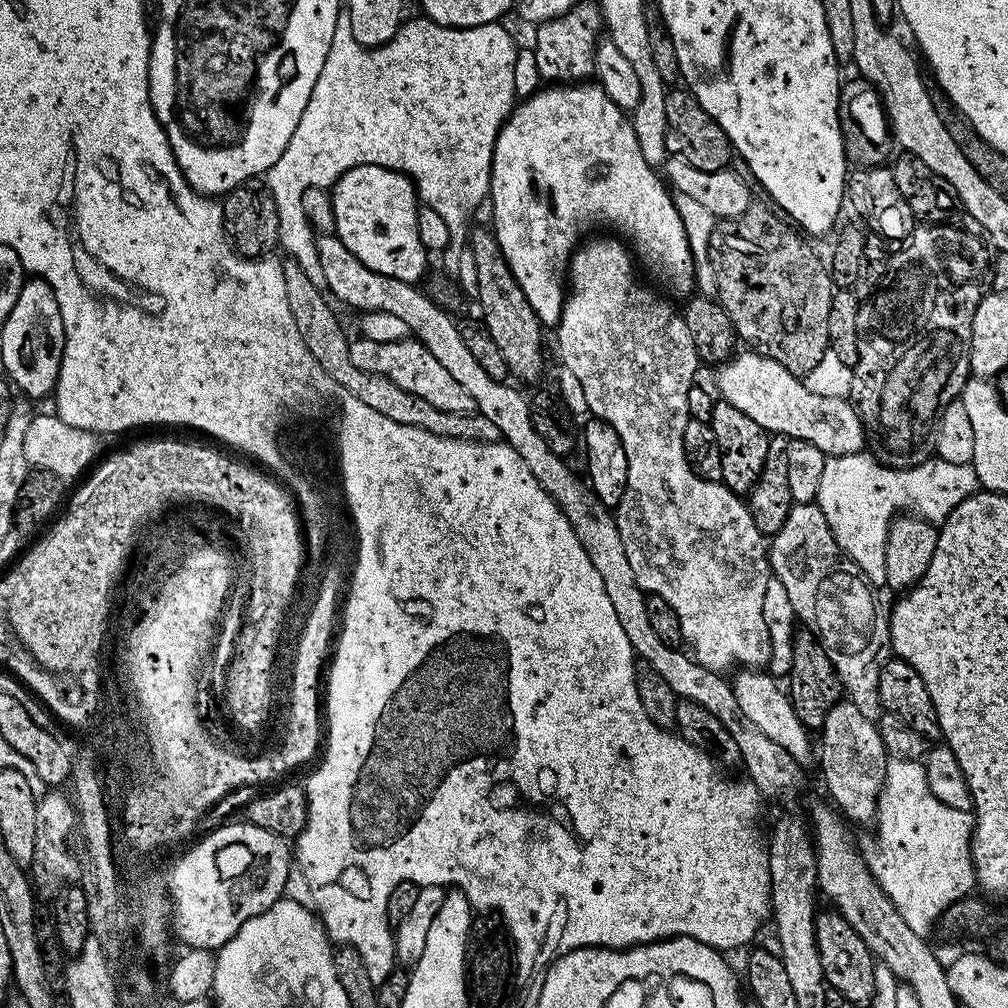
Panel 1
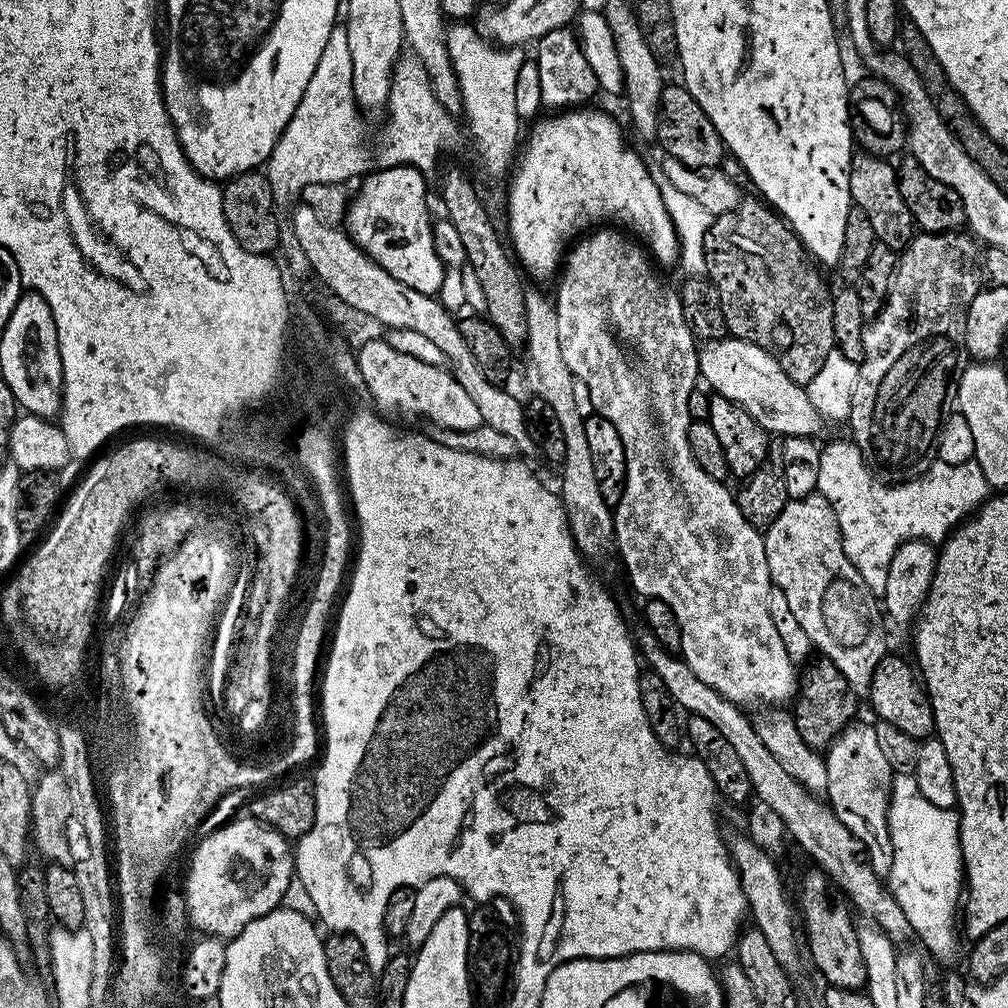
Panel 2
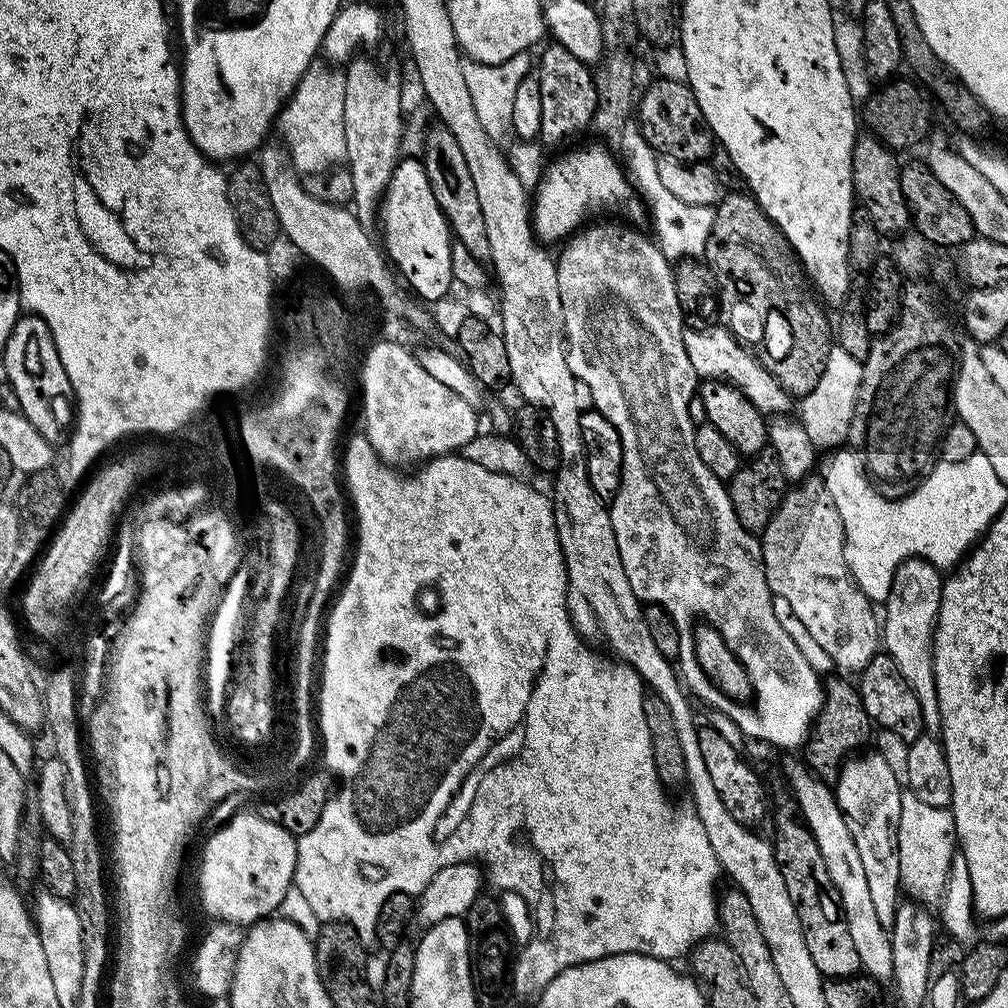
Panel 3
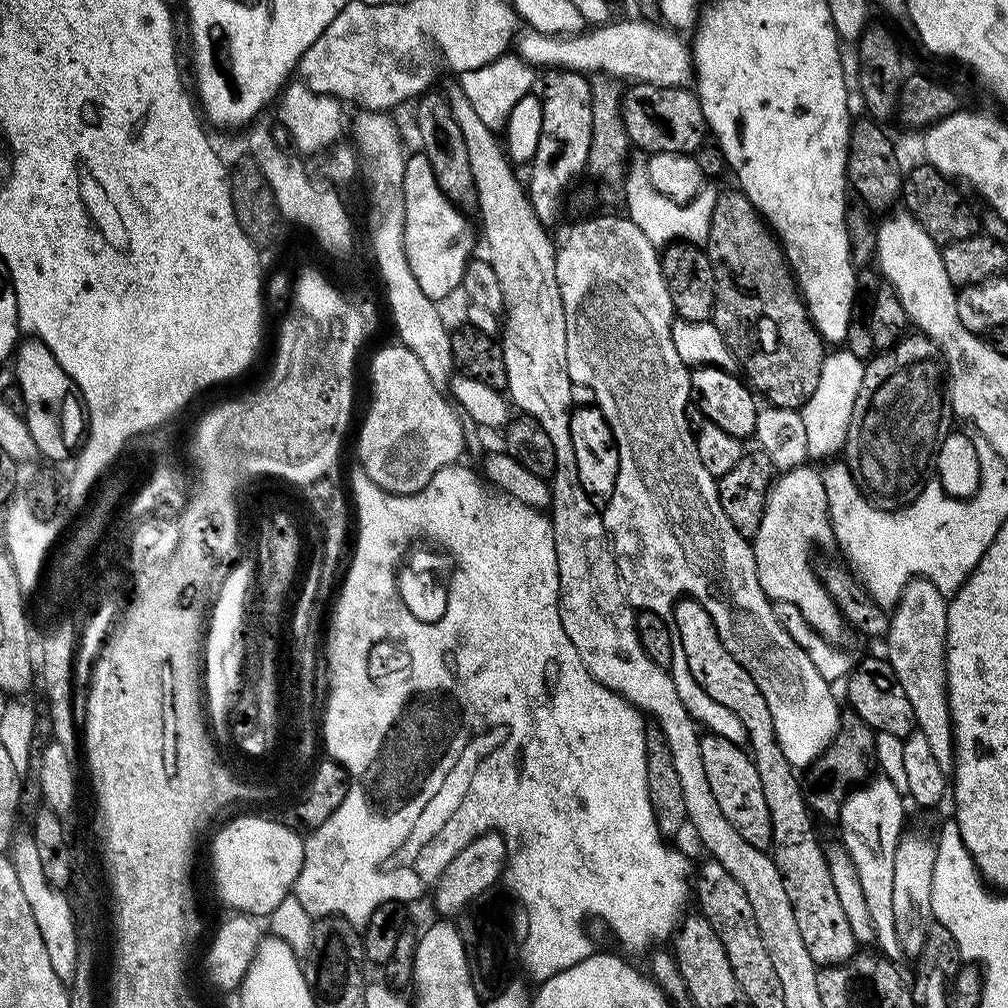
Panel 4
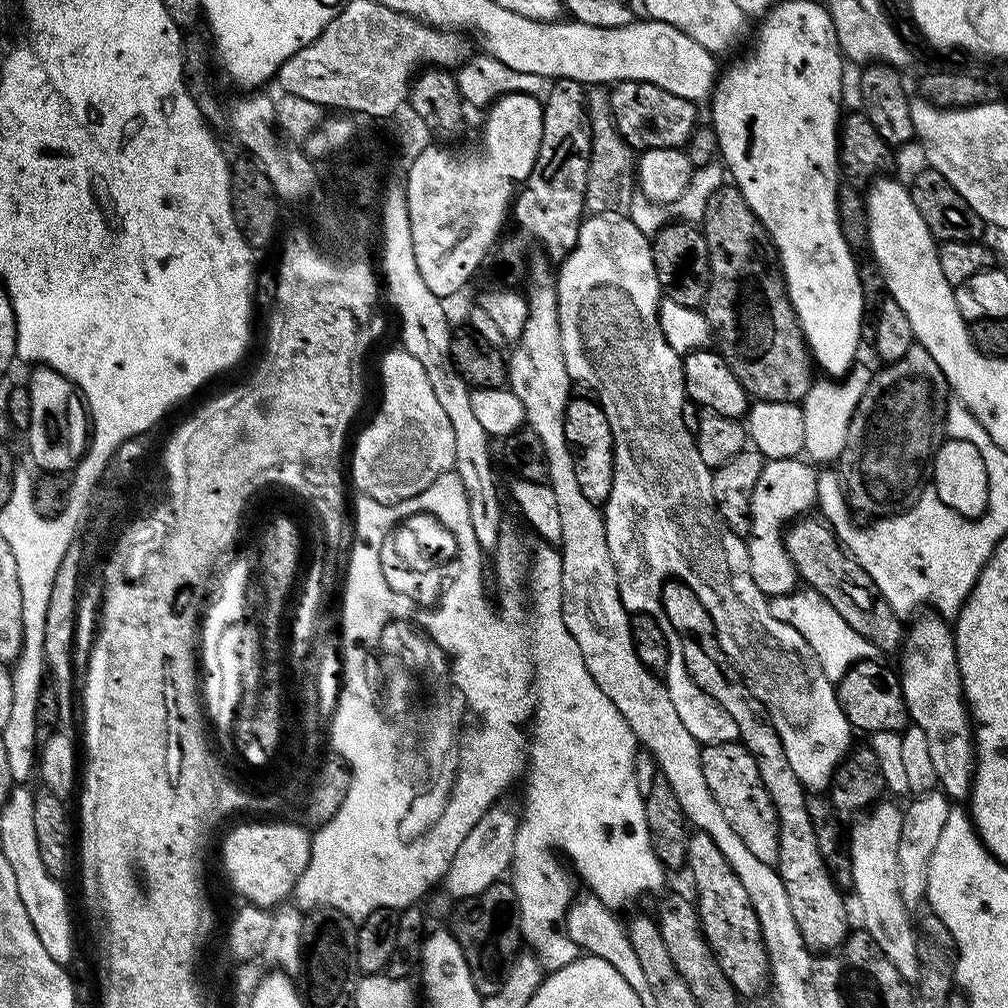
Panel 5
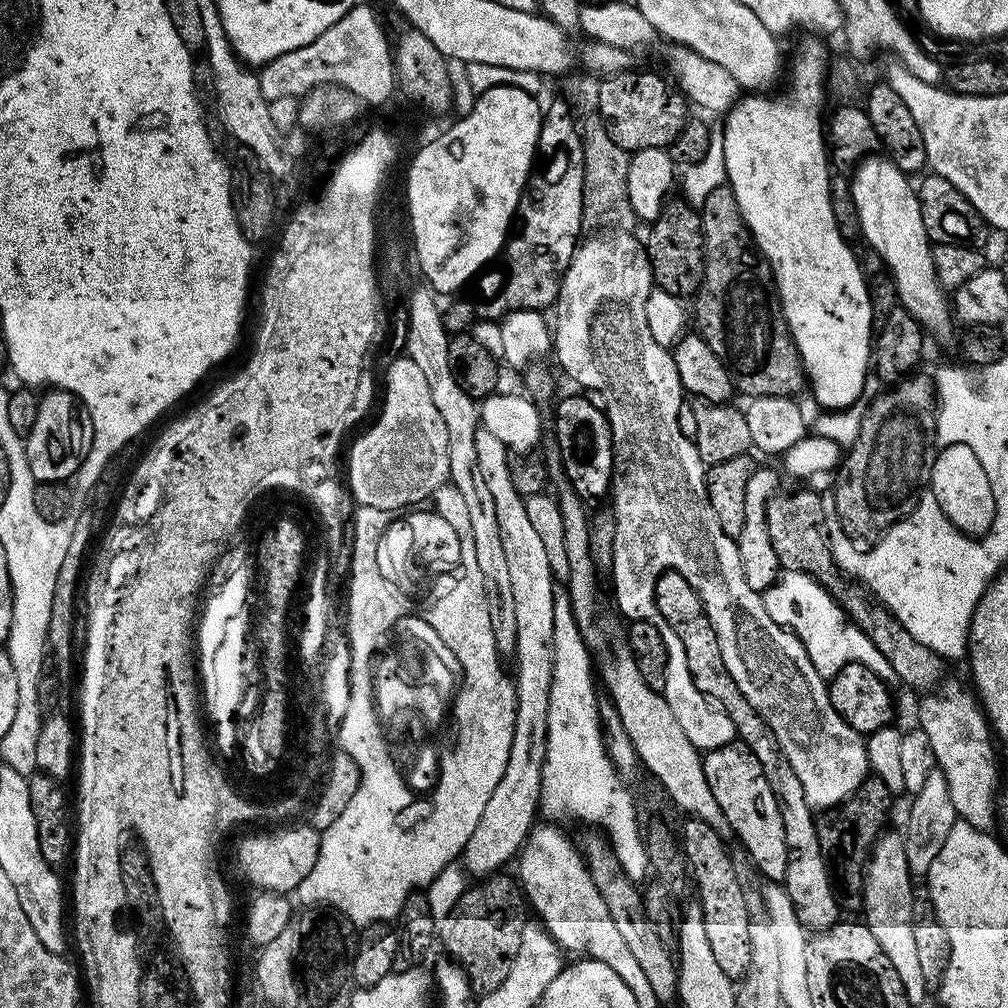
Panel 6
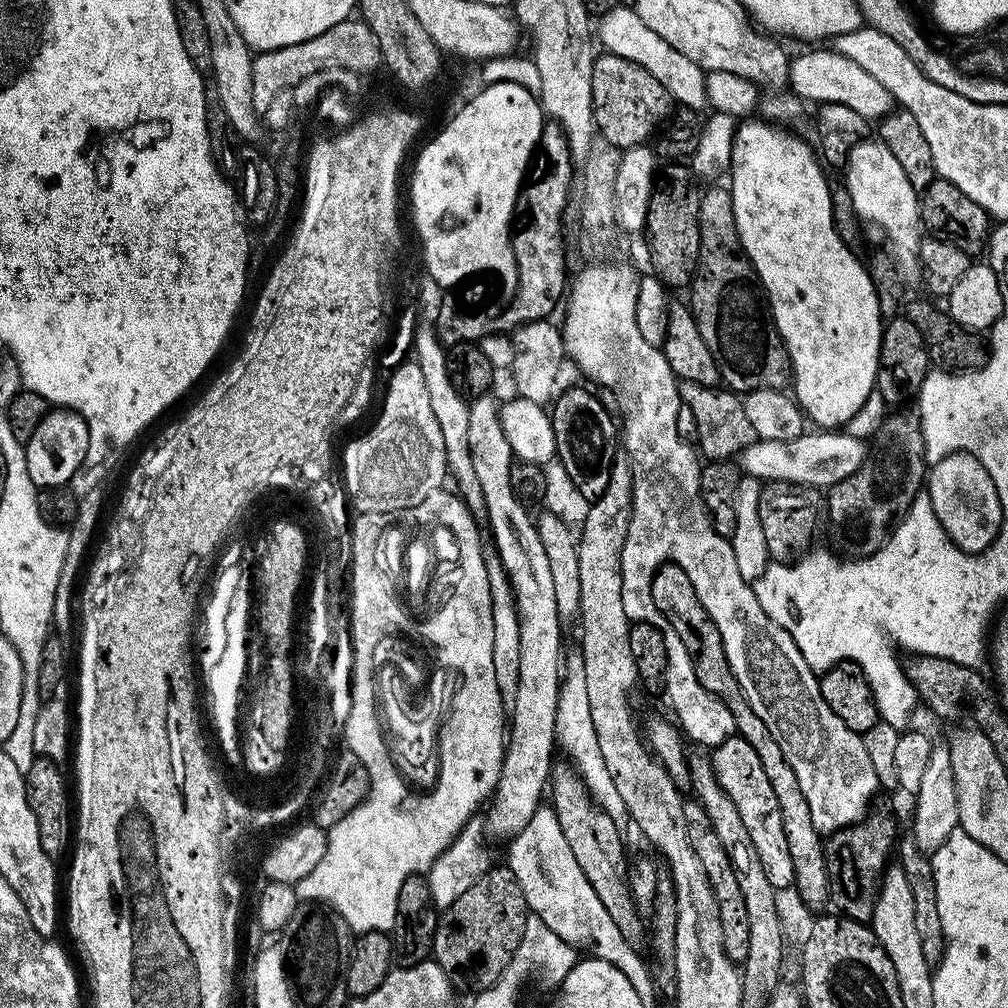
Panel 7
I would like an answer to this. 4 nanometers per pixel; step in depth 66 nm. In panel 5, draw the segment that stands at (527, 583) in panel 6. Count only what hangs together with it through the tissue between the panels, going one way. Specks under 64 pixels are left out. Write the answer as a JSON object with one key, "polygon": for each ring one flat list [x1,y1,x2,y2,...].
{"polygon":[[494,806,482,815,477,825,470,830,470,834,463,839,462,846,454,854,442,881,449,897,467,898,482,894,482,890,497,883,503,877,500,875,503,872,505,875,511,869,518,816,515,811,512,813,510,809,500,807]]}

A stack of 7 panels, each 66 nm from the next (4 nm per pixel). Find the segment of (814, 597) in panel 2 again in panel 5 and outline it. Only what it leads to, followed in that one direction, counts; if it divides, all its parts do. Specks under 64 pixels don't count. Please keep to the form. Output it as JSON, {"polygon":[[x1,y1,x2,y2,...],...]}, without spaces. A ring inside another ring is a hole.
{"polygon":[[807,459,770,460,758,477,758,486,750,502,750,534,746,538,750,554,750,570,758,590,771,598,793,591,798,577,794,562,784,545,786,525,813,511,816,504,817,469],[815,469,815,470,814,470],[812,508,812,510,811,510]]}

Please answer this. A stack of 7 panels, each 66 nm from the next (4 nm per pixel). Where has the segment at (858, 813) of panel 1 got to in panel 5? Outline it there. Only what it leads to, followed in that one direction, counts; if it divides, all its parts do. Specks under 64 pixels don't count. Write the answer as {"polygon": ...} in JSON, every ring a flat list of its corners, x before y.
{"polygon":[[884,803,871,805,851,825,850,839,846,844,852,862,851,891,856,892,856,900,860,903,863,931,868,932,878,946,882,946,882,954,894,962,894,970,898,970,901,978,916,982,920,978,921,962,916,949,917,929,914,920,908,917,911,916,910,909,902,902,898,874,898,838,902,838,904,813,899,807,896,809,894,805]]}

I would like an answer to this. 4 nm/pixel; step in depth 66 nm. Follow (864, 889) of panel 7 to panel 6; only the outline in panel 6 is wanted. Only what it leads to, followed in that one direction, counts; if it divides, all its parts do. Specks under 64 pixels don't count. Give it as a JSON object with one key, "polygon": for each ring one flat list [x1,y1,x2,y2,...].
{"polygon":[[870,774,858,786,856,793,848,797,835,811,817,819,818,842,822,858,826,862,830,886,834,890,834,898,845,913,856,914,864,907,864,870,868,867,872,845,885,831,884,823,892,812,892,800,894,793,886,790,886,782]]}

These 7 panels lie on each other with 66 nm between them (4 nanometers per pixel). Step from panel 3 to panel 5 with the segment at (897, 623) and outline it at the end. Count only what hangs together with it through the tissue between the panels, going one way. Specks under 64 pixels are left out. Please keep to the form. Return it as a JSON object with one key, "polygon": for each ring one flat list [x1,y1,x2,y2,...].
{"polygon":[[917,615,906,628,906,639,899,653,898,675,902,698,908,707,909,721,926,733,930,759,939,791,949,801,960,802,972,790,972,774,976,766,974,725,964,702,964,687,956,657,956,638,945,617]]}

